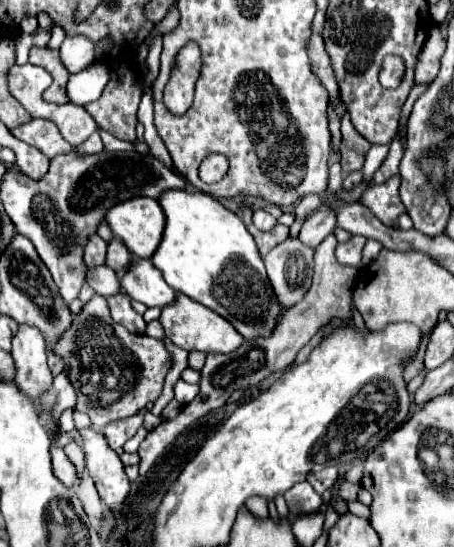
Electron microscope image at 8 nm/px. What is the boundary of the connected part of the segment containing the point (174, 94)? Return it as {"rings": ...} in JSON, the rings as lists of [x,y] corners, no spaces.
{"rings":[[[190,41],[177,55],[177,71],[173,71],[165,87],[165,107],[173,115],[183,115],[193,103],[195,81],[201,71],[201,51]]]}

